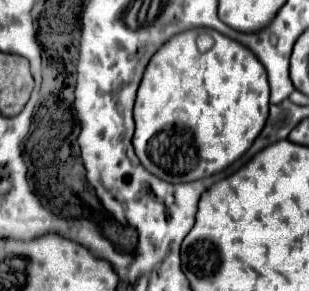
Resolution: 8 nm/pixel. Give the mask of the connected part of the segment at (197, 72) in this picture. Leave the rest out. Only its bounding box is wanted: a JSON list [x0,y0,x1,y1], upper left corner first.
[135,30,269,180]

